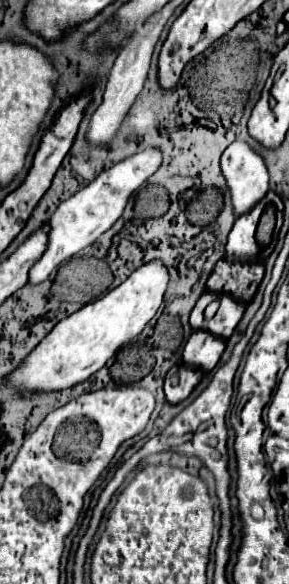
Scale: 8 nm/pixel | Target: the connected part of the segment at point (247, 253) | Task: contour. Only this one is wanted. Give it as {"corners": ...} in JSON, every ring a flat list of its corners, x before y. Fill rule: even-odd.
{"corners":[[265,199,257,203,249,213,243,213,241,217,235,219,235,225,227,241,227,259,249,261,259,255,261,247,255,239,255,231,257,231,257,223,259,223,263,209,265,209]]}

